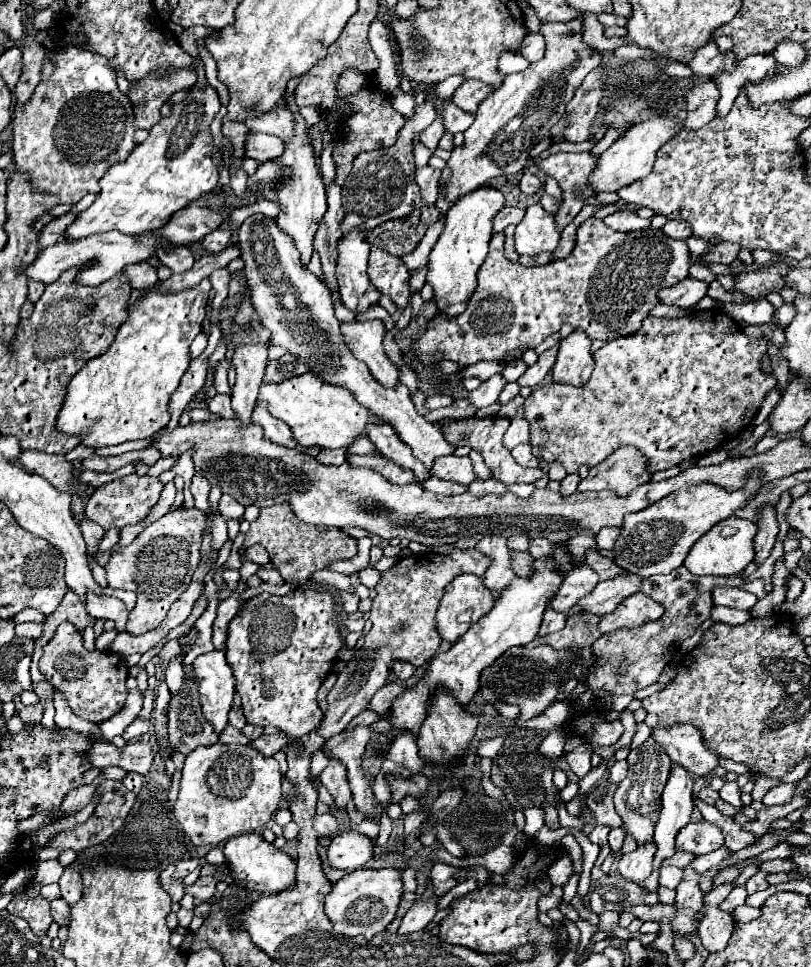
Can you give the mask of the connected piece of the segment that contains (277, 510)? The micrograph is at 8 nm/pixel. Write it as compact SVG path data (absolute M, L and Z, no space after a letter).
M273 504L269 508L261 508L261 514L255 522L251 522L249 532L245 534L243 546L249 548L253 544L261 544L271 558L271 564L279 570L283 582L305 584L307 578L315 570L325 570L327 564L335 560L347 560L357 554L357 540L343 534L339 528L313 526L297 520L289 504Z

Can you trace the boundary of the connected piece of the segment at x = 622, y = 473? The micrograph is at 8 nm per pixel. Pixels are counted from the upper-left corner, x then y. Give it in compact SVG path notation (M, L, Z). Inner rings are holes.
M633 446L617 448L609 458L589 470L589 476L579 482L579 492L615 490L619 496L651 480L647 458Z

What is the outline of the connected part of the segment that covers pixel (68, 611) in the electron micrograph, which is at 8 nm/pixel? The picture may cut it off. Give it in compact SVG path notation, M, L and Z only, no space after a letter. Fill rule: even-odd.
M67 592L65 594L65 598L63 598L63 602L59 604L59 608L53 612L53 614L49 614L47 616L47 620L45 620L45 624L43 624L43 628L45 628L45 632L43 632L43 636L35 640L35 652L32 656L31 663L31 678L34 683L39 683L44 681L45 678L41 671L39 670L39 661L43 654L43 646L53 638L53 634L55 634L55 630L57 630L57 626L59 624L63 624L63 622L71 622L79 632L83 632L85 630L85 626L89 626L89 624L95 624L97 620L93 620L93 618L89 618L89 614L85 612L85 608L83 608L83 602L79 600L79 596L75 594L75 592Z

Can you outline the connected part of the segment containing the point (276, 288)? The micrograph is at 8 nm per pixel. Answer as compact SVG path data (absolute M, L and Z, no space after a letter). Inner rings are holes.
M247 218L239 228L239 246L243 252L241 258L245 260L245 274L253 306L259 314L263 314L265 328L271 330L269 344L281 346L287 352L295 354L301 362L309 364L313 374L321 376L327 384L347 388L359 404L363 404L375 416L395 428L399 438L413 450L413 456L419 458L427 470L431 470L433 462L439 456L455 452L451 444L445 444L439 428L417 414L409 398L409 388L405 384L383 388L371 376L365 362L357 360L349 352L349 348L341 340L341 322L335 318L331 292L313 272L303 268L293 238L285 234L273 218Z

